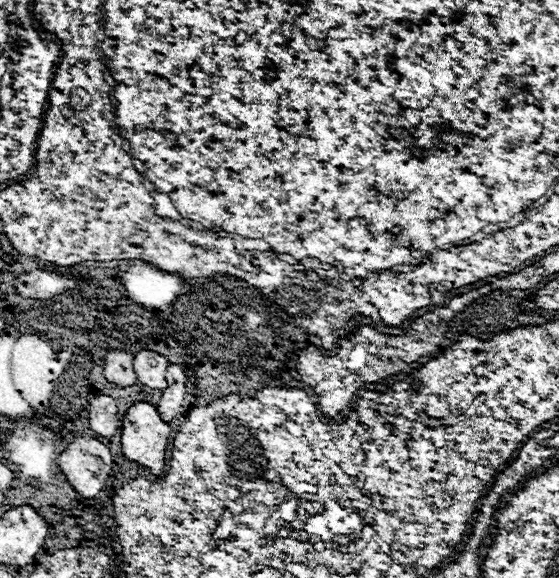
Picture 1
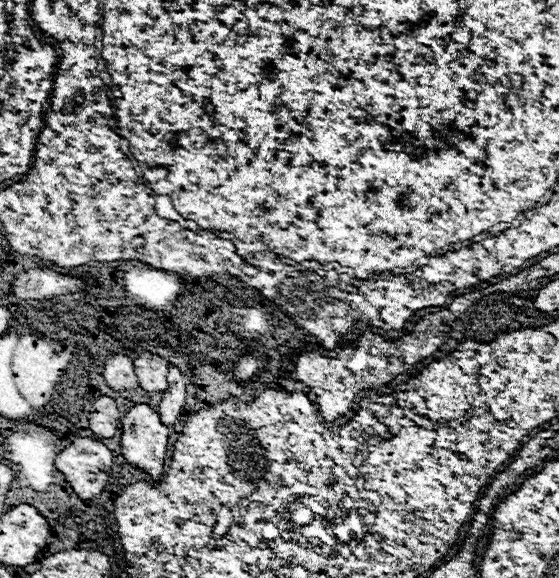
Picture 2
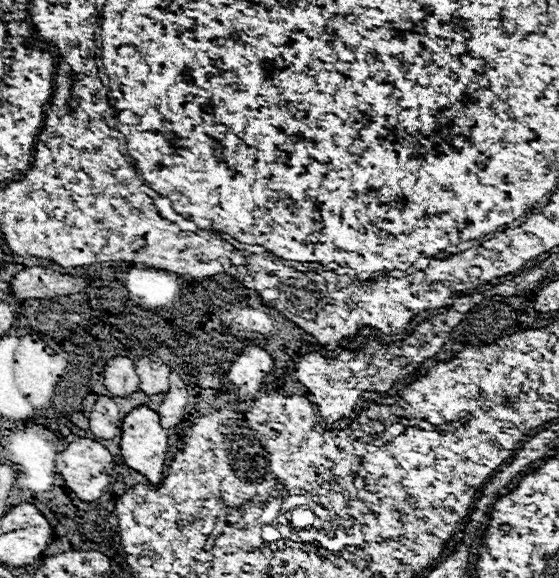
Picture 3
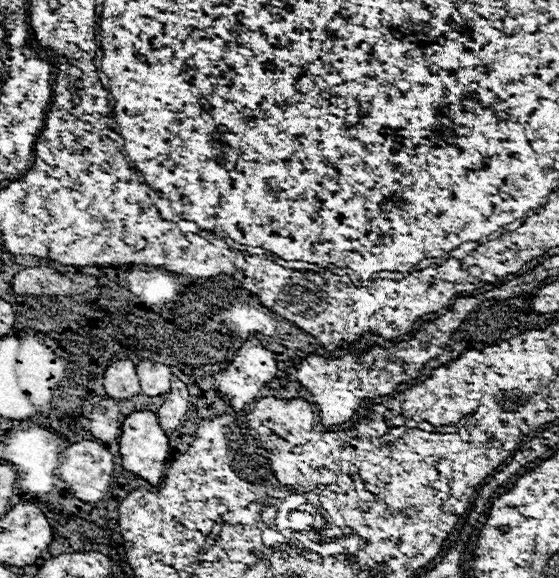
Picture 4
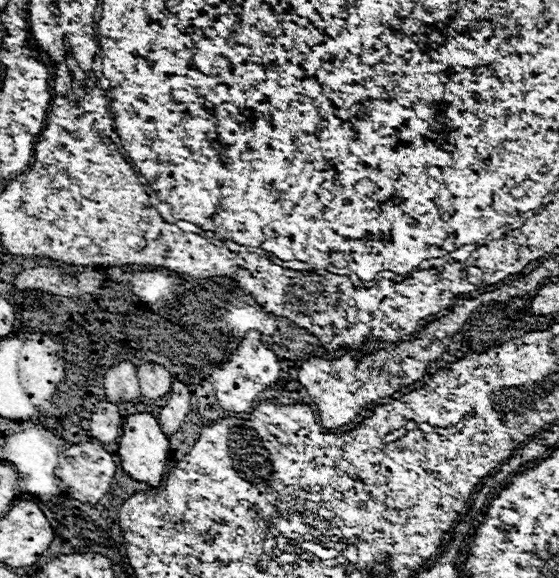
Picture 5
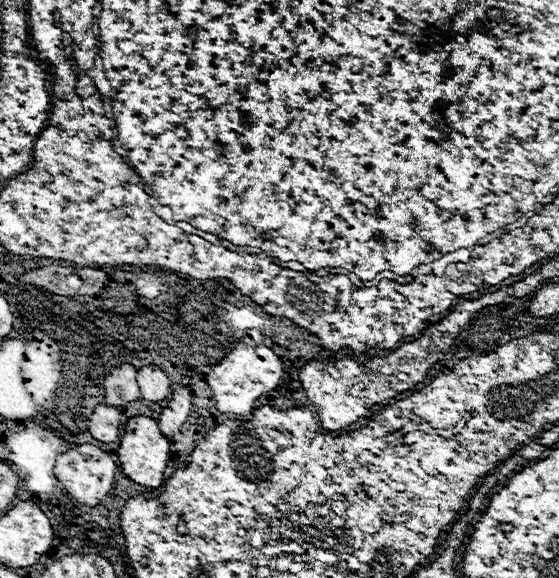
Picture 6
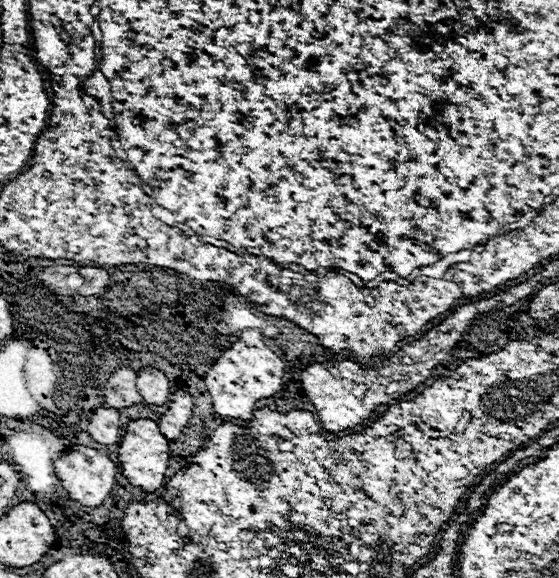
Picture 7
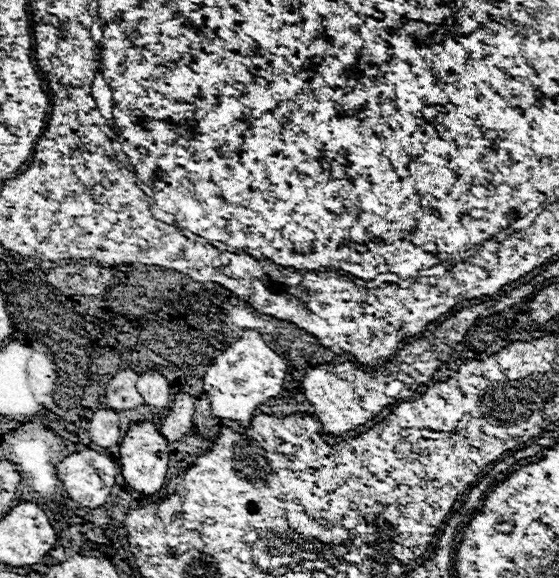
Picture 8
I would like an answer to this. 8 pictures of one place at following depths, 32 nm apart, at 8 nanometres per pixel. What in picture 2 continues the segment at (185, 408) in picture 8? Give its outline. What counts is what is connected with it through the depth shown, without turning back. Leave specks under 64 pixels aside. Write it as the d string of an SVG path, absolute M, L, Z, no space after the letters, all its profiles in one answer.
M170 366L168 370L168 382L170 388L164 392L164 400L160 402L158 414L162 424L170 428L180 418L182 408L186 404L186 384L184 384L184 376L174 366Z

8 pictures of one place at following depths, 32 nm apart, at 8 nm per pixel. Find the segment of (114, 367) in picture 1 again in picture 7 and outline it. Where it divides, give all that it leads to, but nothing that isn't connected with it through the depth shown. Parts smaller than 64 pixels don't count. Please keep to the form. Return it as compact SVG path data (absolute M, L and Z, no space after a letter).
M128 366L118 368L106 382L106 396L128 396L128 398L106 398L106 406L122 410L122 408L130 408L134 404L142 404L144 400L138 394L136 378L138 378L138 374L132 368L128 368Z

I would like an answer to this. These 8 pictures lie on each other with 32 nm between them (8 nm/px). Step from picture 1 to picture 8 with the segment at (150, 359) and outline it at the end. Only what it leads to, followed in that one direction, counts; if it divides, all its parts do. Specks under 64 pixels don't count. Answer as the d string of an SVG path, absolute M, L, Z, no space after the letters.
M156 370L142 372L138 378L138 392L142 394L144 402L152 408L170 408L170 382Z

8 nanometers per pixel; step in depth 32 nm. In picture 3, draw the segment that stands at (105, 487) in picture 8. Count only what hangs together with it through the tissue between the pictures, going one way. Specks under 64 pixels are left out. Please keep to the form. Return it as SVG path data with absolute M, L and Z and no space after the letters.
M80 438L80 440L72 442L64 452L60 452L56 456L56 472L64 478L68 488L82 502L94 502L106 492L106 488L110 484L112 466L114 466L114 462L112 462L112 454L108 452L108 448L104 448L100 442L88 440L88 438Z

